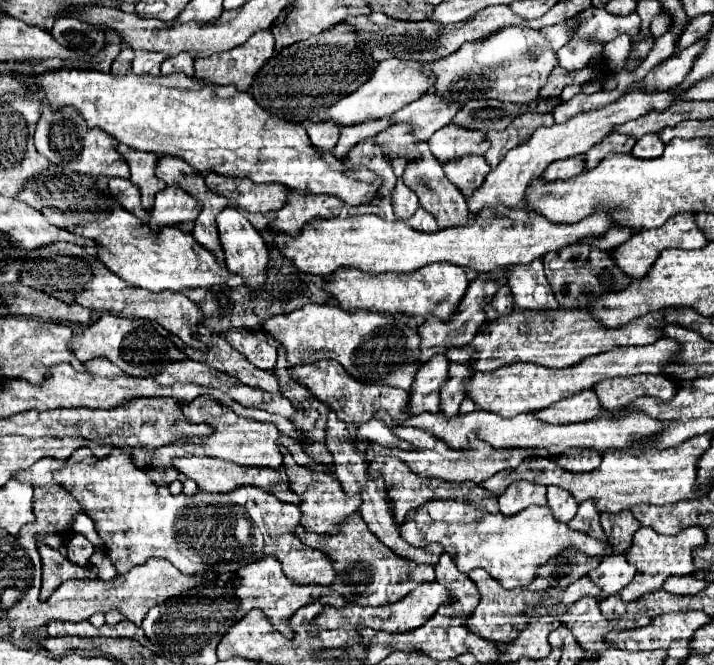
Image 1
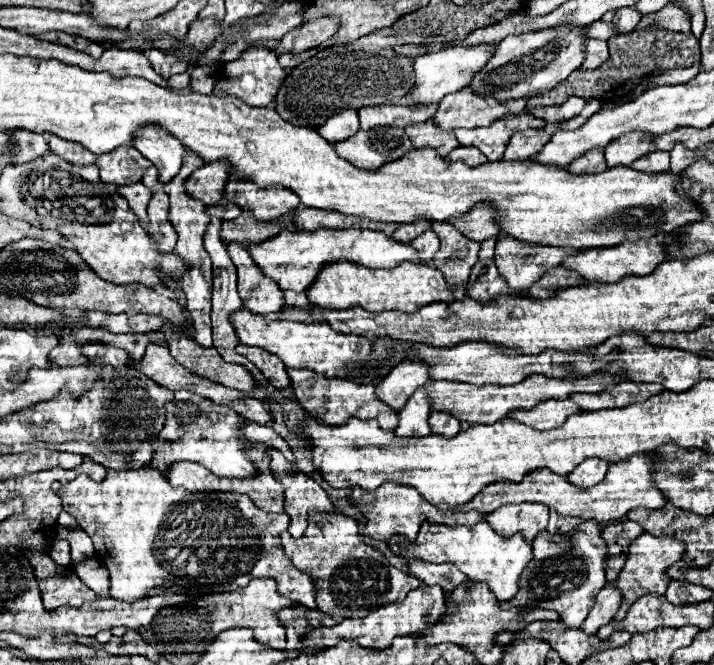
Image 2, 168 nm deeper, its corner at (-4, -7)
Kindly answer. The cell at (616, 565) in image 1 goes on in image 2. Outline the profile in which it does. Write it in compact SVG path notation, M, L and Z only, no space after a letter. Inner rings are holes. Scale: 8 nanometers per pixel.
M616 582L606 584L596 594L592 612L588 612L588 620L584 620L584 624L580 628L586 630L588 634L596 634L600 626L608 624L614 618L614 612L620 608L620 604L622 604L622 592L616 586Z

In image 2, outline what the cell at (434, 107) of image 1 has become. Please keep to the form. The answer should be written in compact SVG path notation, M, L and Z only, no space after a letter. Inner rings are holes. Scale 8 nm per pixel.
M470 88L448 94L438 104L436 114L430 118L440 130L450 132L454 128L478 128L500 120L504 114L520 114L526 108L526 98L500 104L492 96L476 96Z

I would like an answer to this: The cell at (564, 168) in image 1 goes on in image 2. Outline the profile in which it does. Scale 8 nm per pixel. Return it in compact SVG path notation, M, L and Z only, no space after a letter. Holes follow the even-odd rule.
M590 150L584 156L576 158L566 170L570 174L598 174L598 172L604 172L606 168L608 166L604 160L604 150Z

